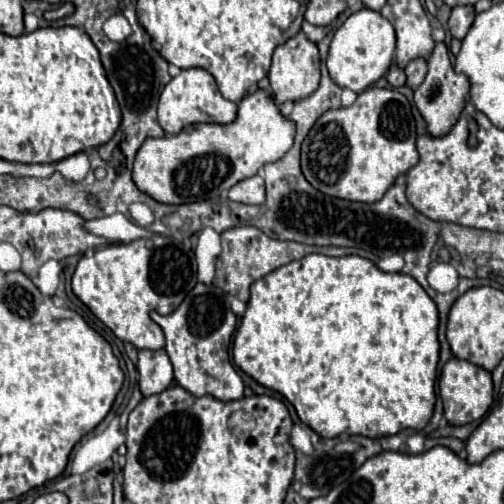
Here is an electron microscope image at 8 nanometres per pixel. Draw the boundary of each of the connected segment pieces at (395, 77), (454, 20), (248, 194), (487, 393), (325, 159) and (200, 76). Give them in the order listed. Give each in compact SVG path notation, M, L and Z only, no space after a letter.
M391 66L391 70L387 72L387 82L389 82L393 88L403 86L403 84L405 84L405 74L403 74L403 70L397 68L397 66Z
M457 6L457 8L453 8L451 18L449 18L451 36L457 38L457 40L463 40L465 34L469 32L473 20L475 20L475 10L473 10L473 6Z
M257 174L257 176L251 176L251 178L245 178L245 180L237 182L229 190L229 200L243 202L243 204L261 204L261 202L265 202L263 178Z
M451 358L439 376L439 394L443 400L443 408L445 408L445 420L451 426L463 426L469 422L475 422L479 418L483 418L493 402L493 382L491 382L491 374L467 360L459 360L459 358Z
M369 88L357 96L353 106L327 110L315 122L301 146L301 172L313 188L327 196L351 202L377 202L385 196L385 192L399 174L407 174L407 170L411 170L417 164L419 156L415 150L415 140L415 120L411 114L409 100L397 90Z
M203 68L181 70L179 76L171 78L159 98L159 124L169 134L179 134L185 126L213 122L213 124L231 124L237 118L237 104L229 102L217 90L215 78Z

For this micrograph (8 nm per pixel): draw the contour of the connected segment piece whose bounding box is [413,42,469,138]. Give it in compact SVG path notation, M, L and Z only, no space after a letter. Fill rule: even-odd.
M443 42L435 44L435 50L429 56L427 64L429 64L429 72L427 72L423 84L415 90L413 100L415 100L415 106L417 106L419 114L425 120L427 134L433 136L433 138L443 138L453 130L455 122L459 120L459 116L461 116L461 112L463 112L463 108L469 100L469 78L465 78L463 74L457 74L453 70L447 46Z

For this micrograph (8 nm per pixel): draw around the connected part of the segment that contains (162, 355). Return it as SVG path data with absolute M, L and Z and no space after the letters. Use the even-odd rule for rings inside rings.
M141 350L137 372L139 372L139 388L143 396L159 394L173 382L173 368L165 350L155 350L155 352Z

